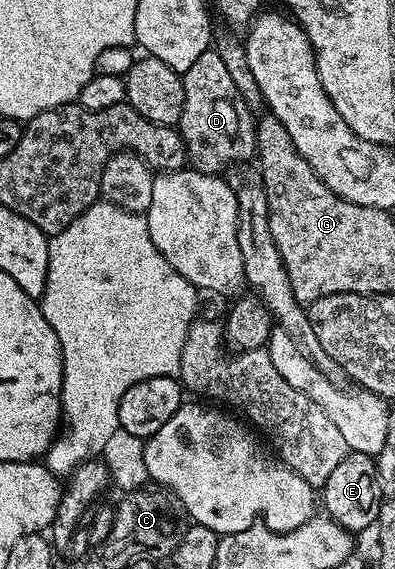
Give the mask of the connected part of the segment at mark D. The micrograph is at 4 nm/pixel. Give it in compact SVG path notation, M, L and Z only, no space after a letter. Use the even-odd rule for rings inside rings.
M210 48L187 68L183 75L183 116L179 123L181 139L185 141L187 162L192 169L204 174L220 175L230 168L248 163L257 153L257 122L255 116L244 104L244 100L238 97L235 83L223 64L222 57L216 49Z

